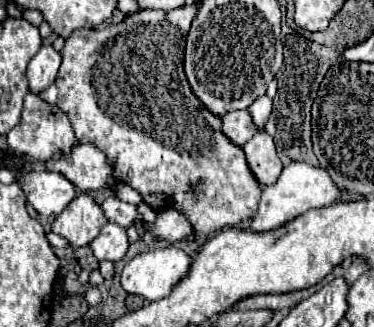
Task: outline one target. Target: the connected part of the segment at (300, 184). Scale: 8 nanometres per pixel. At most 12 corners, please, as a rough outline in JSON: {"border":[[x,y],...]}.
{"border":[[291,162],[263,188],[249,230],[283,226],[339,200],[329,172]]}

